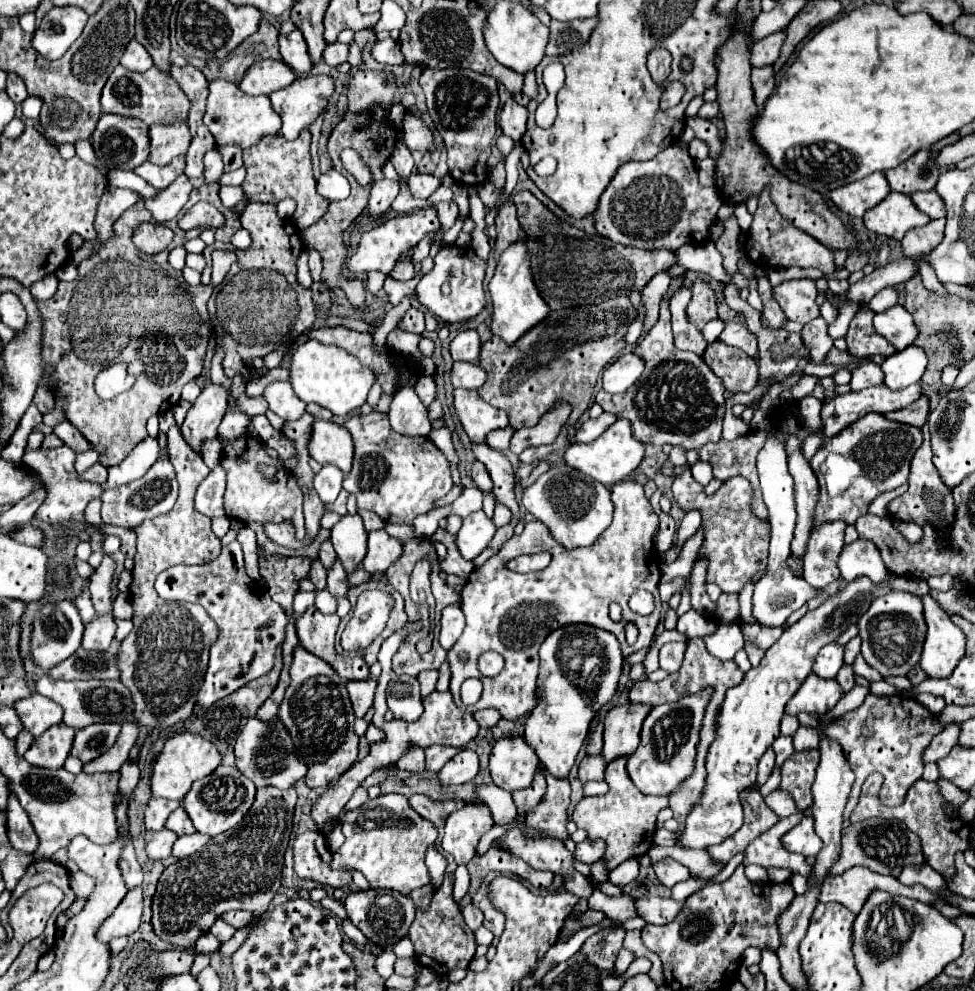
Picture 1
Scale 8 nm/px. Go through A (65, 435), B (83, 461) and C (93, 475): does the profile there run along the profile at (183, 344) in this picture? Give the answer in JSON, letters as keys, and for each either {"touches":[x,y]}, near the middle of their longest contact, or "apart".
{"A":{"touches":[80,432]},"B":{"touches":[97,452]},"C":{"touches":[102,463]}}

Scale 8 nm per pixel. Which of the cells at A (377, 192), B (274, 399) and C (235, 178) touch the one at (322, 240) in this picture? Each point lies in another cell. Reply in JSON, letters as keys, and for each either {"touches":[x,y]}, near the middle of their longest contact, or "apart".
{"A":{"touches":[369,194]},"B":"apart","C":"apart"}

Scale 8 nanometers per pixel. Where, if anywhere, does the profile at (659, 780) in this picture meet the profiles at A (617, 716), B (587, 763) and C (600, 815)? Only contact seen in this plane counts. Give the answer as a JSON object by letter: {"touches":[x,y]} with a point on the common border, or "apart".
{"A":{"touches":[640,733]},"B":"apart","C":{"touches":[636,785]}}

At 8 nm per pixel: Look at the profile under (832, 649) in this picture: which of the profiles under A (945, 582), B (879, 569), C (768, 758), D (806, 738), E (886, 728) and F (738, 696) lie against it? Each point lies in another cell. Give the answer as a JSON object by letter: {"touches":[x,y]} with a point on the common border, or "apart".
{"A":"apart","B":"apart","C":"apart","D":"apart","E":"apart","F":{"touches":[819,651]}}

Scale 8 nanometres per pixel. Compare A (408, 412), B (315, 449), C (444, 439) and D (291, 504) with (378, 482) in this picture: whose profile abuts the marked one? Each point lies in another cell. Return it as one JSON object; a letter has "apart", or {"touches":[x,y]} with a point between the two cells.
{"A":{"touches":[400,432]},"B":{"touches":[353,448]},"C":{"touches":[439,450]},"D":"apart"}

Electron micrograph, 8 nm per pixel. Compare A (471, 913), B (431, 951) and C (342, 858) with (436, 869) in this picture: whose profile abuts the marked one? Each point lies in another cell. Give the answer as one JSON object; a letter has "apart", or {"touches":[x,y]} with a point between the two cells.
{"A":"apart","B":{"touches":[444,871]},"C":{"touches":[426,864]}}

